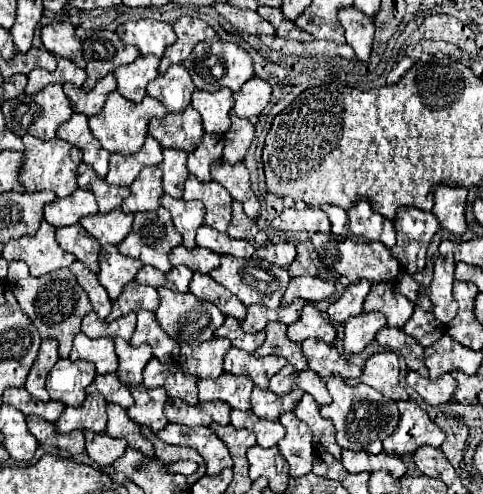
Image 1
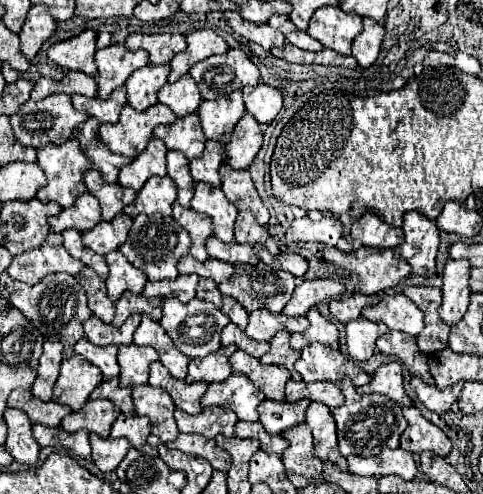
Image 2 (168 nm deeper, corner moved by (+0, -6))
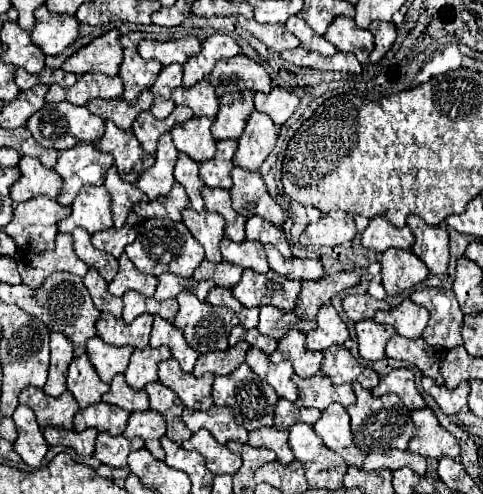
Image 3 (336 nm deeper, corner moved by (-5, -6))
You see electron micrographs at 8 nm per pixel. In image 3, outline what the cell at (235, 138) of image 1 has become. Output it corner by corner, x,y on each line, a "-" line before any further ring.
253,112
237,142
239,148
233,156
233,164
245,170
259,170
277,142
277,128
267,114

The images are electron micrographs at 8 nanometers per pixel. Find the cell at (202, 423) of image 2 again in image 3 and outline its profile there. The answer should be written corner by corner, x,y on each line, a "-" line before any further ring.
211,406
209,410
201,412
191,412
191,410
183,410
183,422
191,432
197,432
199,428
209,430
215,440
219,440
219,444
225,444
229,440
237,440
237,442
247,442
247,430
241,428
235,422
235,412
229,406

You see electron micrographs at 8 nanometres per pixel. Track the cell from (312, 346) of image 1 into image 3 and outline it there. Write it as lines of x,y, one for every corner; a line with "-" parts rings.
331,346
323,350
323,364
321,372
333,382
333,384
345,384
355,382
363,376
365,366
359,364
351,352
343,346

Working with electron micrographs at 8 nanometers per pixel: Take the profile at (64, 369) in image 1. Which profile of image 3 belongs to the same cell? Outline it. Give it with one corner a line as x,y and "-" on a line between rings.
77,356
69,364
69,374
67,374
67,388
75,396
81,408
87,408
91,404
101,402
101,396
109,392
109,384
105,384
93,364
89,362
89,356

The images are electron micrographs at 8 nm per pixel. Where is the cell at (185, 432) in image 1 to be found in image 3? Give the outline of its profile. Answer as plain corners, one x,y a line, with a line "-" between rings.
207,430
195,432
189,440
181,444
185,450
195,450
207,460
207,468
213,474
235,474
239,470
239,456
233,454
227,446
219,444

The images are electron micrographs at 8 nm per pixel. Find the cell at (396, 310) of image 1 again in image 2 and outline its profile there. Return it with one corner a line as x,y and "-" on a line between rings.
404,294
384,296
378,306
366,306
362,316
372,322
384,322
390,330
400,330
410,336
418,336
424,328
422,310

